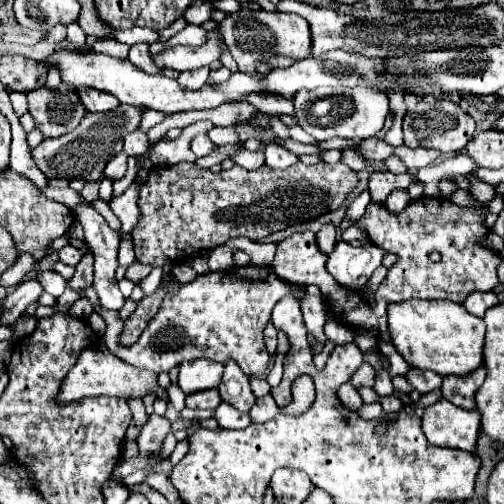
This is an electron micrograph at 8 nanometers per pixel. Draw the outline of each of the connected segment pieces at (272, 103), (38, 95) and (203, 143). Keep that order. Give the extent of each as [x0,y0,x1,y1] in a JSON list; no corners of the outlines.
[[243,93,295,117],[27,85,87,137],[193,135,215,157]]

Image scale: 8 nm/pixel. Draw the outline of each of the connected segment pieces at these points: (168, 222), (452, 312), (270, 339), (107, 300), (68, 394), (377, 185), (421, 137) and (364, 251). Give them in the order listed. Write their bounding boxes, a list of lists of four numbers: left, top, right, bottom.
[[131,163,355,267],[389,301,485,375],[265,321,277,355],[73,203,125,311],[59,345,169,403],[369,171,411,201],[403,97,475,153],[327,241,385,289]]

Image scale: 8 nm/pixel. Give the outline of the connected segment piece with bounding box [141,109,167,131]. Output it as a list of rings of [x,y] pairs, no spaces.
[[[153,109],[145,111],[145,113],[143,113],[143,121],[141,121],[141,129],[143,129],[143,131],[147,131],[149,127],[153,127],[153,125],[161,123],[165,117],[167,117],[167,115],[165,115],[163,111],[153,111]]]

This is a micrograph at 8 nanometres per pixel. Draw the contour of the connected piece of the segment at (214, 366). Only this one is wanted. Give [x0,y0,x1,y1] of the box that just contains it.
[179,359,223,395]

